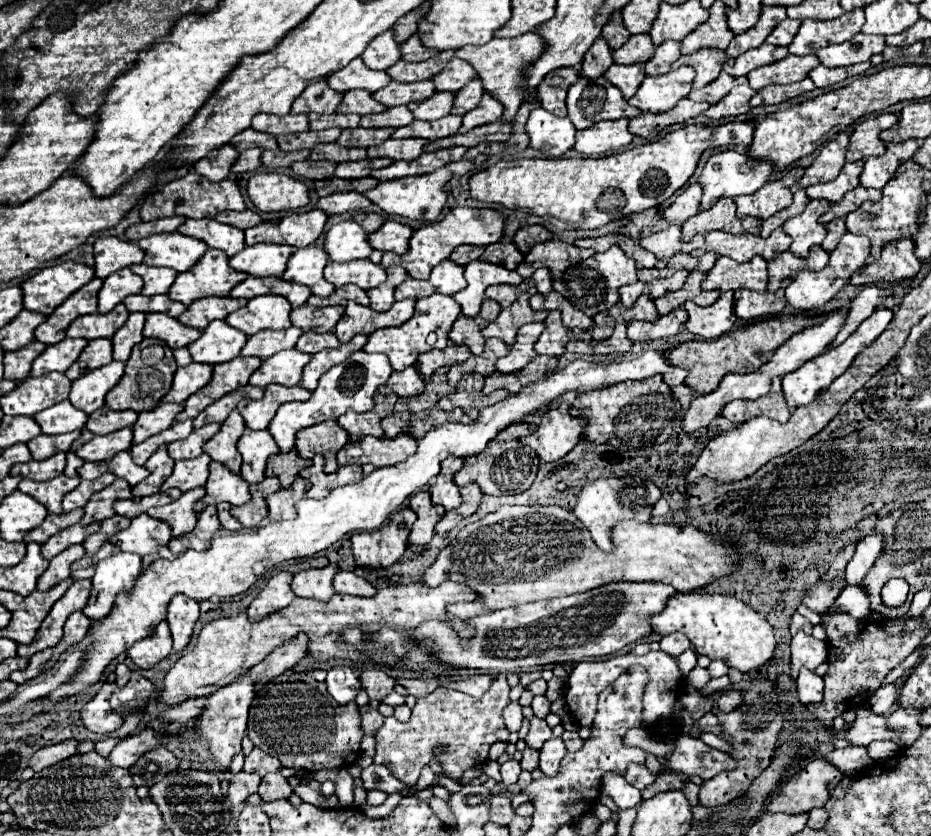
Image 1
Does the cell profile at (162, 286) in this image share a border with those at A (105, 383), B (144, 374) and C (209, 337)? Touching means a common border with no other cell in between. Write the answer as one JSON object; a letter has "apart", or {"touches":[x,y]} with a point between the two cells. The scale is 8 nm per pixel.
{"A":"apart","B":"apart","C":"apart"}

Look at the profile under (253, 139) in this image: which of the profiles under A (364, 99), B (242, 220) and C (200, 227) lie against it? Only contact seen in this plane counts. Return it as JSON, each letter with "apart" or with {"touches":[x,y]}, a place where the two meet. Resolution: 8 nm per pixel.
{"A":"apart","B":"apart","C":"apart"}

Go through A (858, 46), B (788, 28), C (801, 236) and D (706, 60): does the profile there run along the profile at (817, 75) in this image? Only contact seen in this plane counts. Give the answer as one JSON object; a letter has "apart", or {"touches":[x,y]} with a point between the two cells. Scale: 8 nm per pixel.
{"A":{"touches":[843,66]},"B":"apart","C":"apart","D":"apart"}

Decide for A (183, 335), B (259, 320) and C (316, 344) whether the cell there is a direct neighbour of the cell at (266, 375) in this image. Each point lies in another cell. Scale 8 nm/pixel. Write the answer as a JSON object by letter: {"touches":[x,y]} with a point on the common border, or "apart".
{"A":"apart","B":"apart","C":{"touches":[303,351]}}

